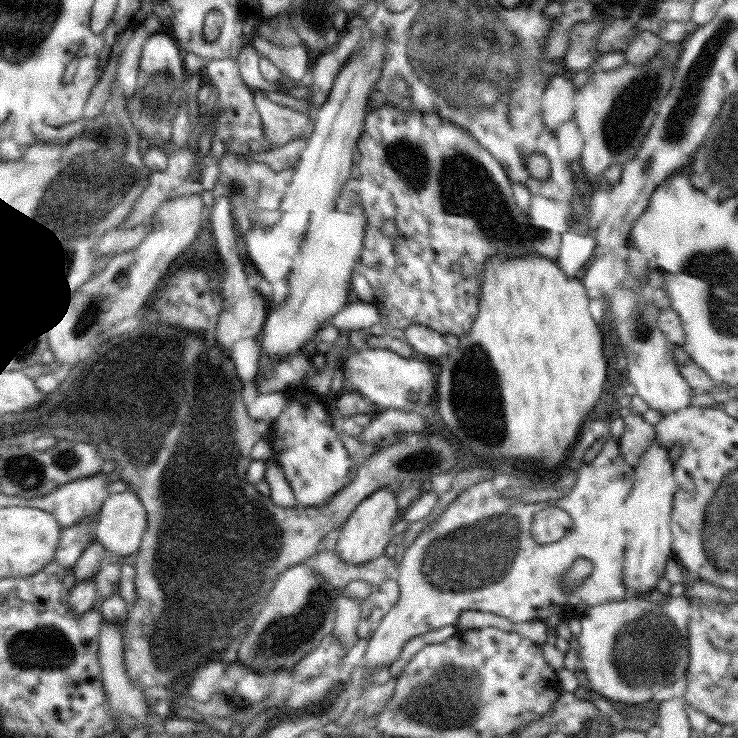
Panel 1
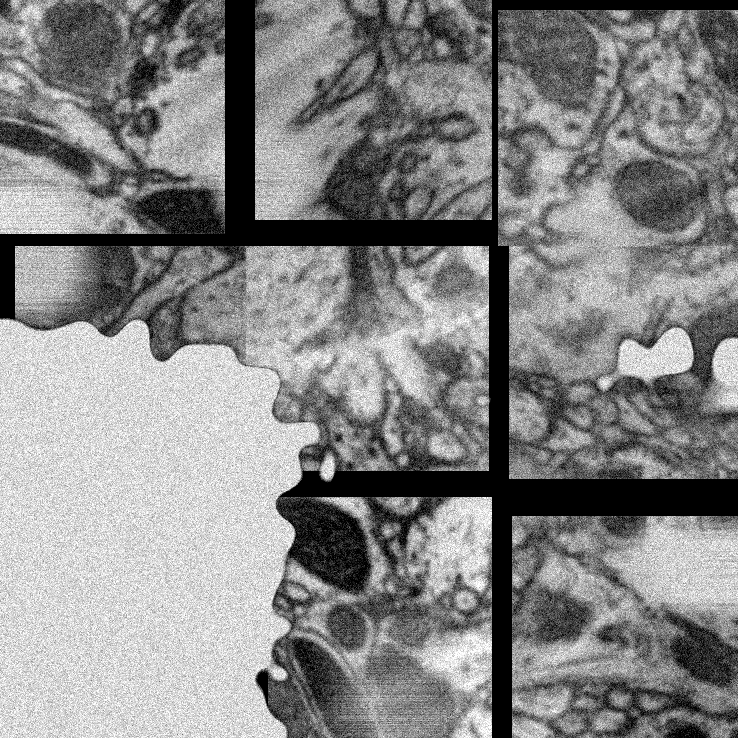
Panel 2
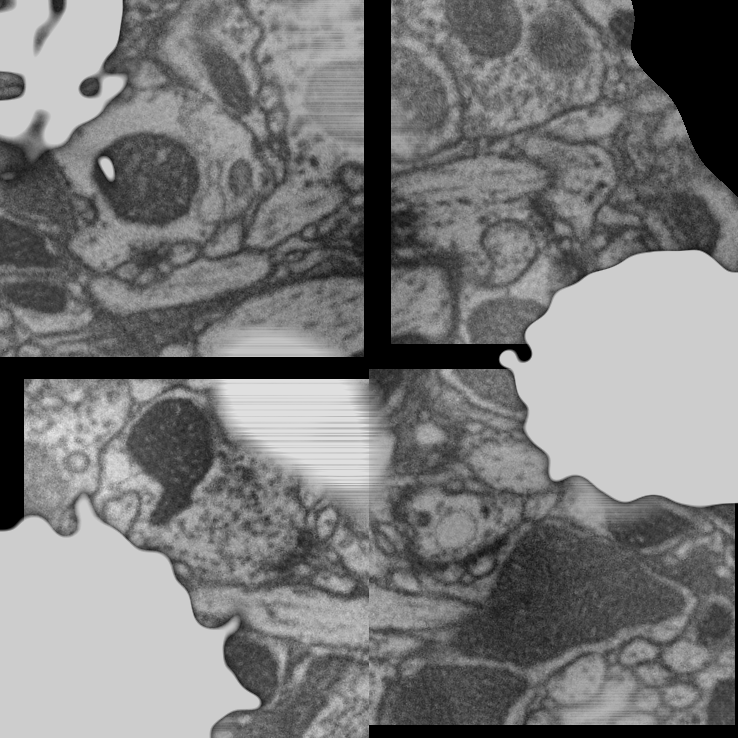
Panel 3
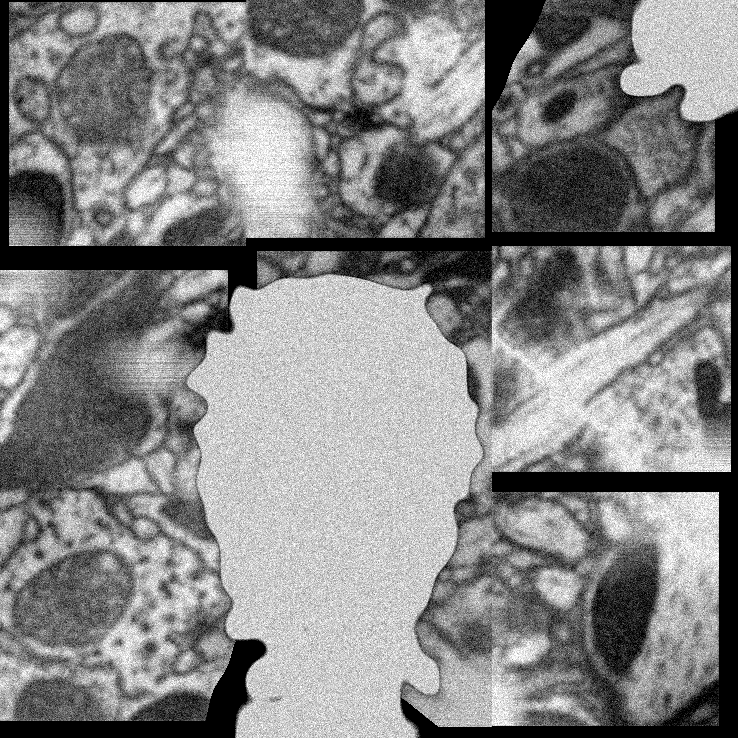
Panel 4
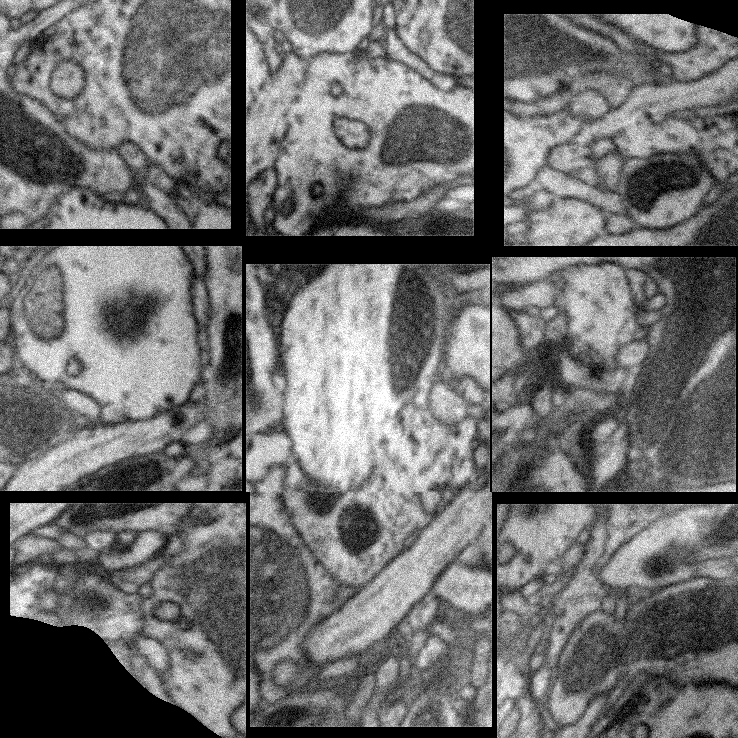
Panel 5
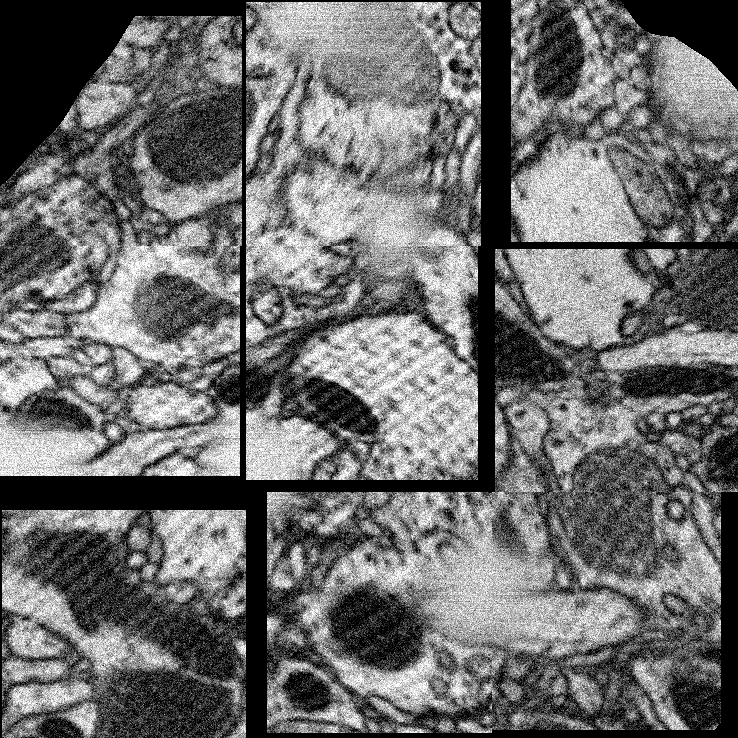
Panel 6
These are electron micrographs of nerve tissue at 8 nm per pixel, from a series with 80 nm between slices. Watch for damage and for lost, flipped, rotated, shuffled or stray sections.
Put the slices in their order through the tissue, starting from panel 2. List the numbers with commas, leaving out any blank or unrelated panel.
2, 6, 5, 1, 4, 3

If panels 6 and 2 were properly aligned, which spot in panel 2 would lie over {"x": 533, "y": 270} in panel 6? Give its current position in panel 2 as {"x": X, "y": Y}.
{"x": 302, "y": 93}

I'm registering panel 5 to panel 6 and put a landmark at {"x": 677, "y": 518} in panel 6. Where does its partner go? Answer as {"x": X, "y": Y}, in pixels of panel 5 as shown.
{"x": 176, "y": 642}

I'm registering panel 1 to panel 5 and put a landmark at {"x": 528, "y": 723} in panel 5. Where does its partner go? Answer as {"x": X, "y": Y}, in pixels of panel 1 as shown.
{"x": 195, "y": 35}

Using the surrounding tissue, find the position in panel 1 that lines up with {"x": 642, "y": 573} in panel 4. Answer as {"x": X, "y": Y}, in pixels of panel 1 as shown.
{"x": 480, "y": 379}

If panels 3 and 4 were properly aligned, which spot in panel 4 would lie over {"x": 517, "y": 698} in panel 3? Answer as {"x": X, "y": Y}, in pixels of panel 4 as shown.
{"x": 39, "y": 306}

